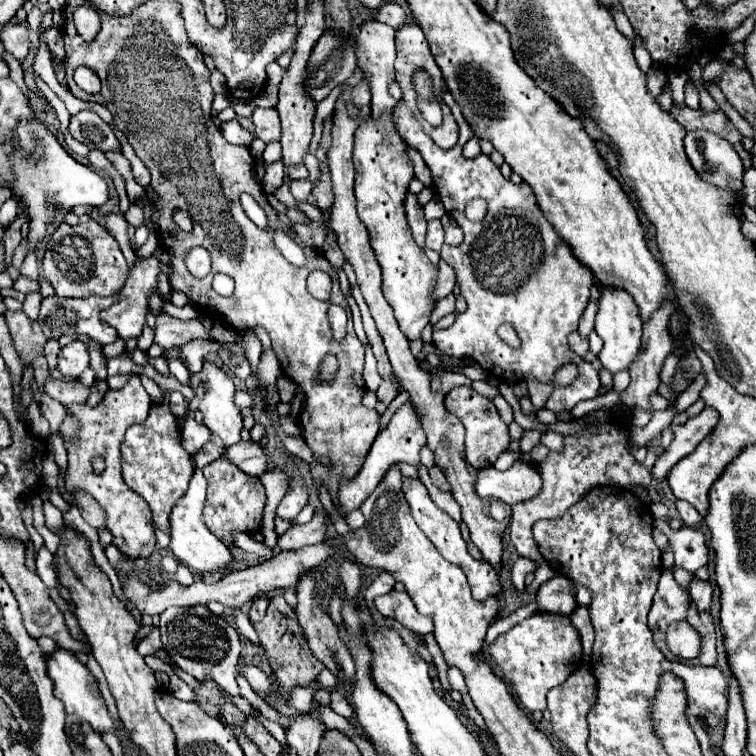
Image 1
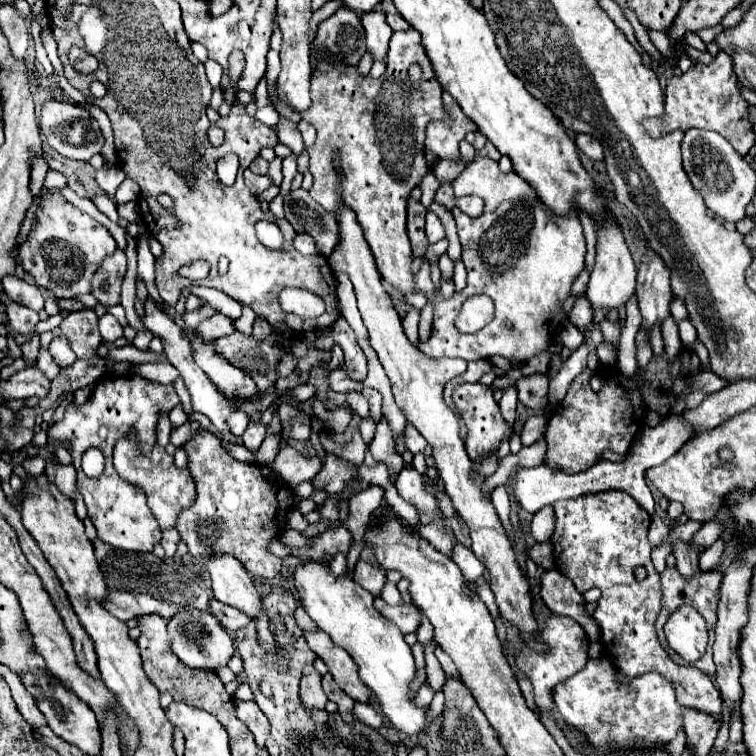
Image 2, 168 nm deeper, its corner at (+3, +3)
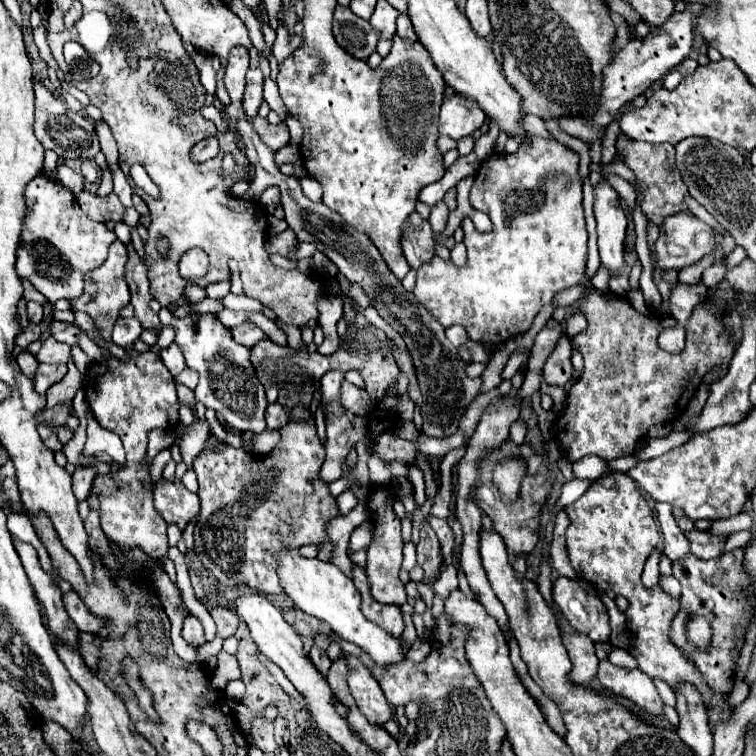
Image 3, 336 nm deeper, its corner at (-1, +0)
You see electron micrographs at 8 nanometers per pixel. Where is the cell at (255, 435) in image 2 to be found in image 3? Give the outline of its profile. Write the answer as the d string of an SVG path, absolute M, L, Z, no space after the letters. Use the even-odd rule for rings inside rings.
M271 403L271 405L267 407L265 419L267 419L267 429L279 429L279 427L287 425L289 415L287 415L287 411L285 411L283 405L279 405L279 403Z

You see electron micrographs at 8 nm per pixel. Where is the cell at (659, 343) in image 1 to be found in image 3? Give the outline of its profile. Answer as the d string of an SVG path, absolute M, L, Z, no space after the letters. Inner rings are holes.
M681 211L675 215L669 215L663 225L659 227L659 239L657 239L657 269L655 269L655 279L661 279L663 269L683 269L685 265L697 263L701 257L713 253L715 249L715 233L713 229L697 219L693 213Z

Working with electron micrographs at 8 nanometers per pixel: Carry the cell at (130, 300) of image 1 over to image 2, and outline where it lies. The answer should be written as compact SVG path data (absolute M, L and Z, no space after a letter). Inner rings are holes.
M89 308L79 310L79 312L71 312L61 322L63 336L67 336L69 346L73 348L77 358L91 360L91 358L99 356L97 348L101 344L101 335L97 322L99 322L99 316Z

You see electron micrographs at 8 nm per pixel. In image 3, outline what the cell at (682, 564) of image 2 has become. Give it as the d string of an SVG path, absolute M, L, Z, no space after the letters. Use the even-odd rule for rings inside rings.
M657 503L655 513L661 525L661 533L663 533L663 555L667 555L671 561L687 555L689 541L683 535L683 531L677 527L675 517L671 515L671 507L667 503Z

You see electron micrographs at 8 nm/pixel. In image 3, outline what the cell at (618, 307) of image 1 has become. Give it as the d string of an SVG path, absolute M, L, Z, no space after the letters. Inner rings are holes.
M601 179L595 187L595 207L593 215L597 221L597 245L601 263L609 267L611 273L623 271L623 241L625 241L625 227L627 219L623 213L623 207L619 203L619 193L607 183L607 179Z

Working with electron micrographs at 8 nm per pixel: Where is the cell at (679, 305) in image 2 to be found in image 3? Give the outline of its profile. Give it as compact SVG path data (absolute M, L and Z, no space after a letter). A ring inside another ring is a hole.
M726 260L721 264L713 264L702 274L701 282L708 288L717 286L717 284L725 277Z

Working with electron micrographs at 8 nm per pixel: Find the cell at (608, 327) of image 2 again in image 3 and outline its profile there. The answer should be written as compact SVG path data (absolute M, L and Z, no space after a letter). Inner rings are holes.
M589 291L585 293L577 309L585 315L587 319L587 329L575 337L569 337L571 345L583 355L585 361L585 371L583 377L571 387L567 395L567 405L563 415L557 421L557 439L561 447L567 451L567 457L571 461L581 459L583 455L597 455L605 461L613 461L625 455L631 455L645 433L649 431L651 425L665 423L665 421L675 421L683 415L685 405L691 401L695 395L697 387L703 383L707 373L713 371L723 371L727 369L733 351L735 351L735 341L731 331L725 327L723 317L719 315L719 307L711 303L701 303L693 309L689 321L687 321L687 345L679 355L669 355L667 351L659 349L657 337L665 327L675 327L677 321L673 317L663 317L659 313L653 313L649 317L641 315L639 311L633 309L627 297L615 295L613 291L607 293L597 293Z

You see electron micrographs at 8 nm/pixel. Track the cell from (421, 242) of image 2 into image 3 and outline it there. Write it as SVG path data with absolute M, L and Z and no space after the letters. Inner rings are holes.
M419 213L409 215L401 231L401 249L411 269L419 269L435 255L435 237L431 225Z

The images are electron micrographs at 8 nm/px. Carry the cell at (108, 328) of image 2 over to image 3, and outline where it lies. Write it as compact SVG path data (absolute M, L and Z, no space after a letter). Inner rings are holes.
M119 317L115 327L113 327L113 343L117 343L119 347L131 347L139 335L141 335L141 323L137 321L137 317L131 319L123 319Z

